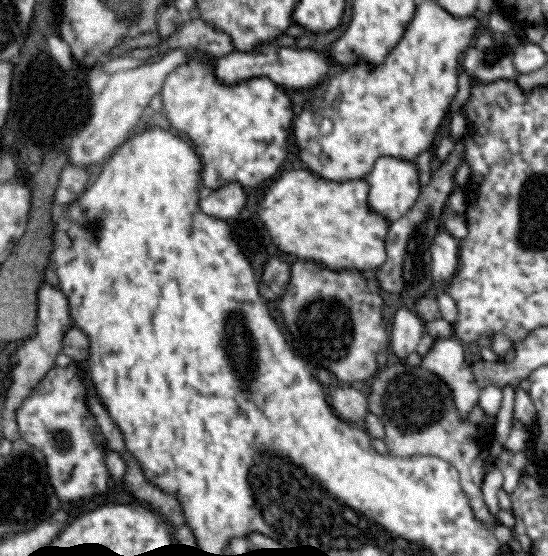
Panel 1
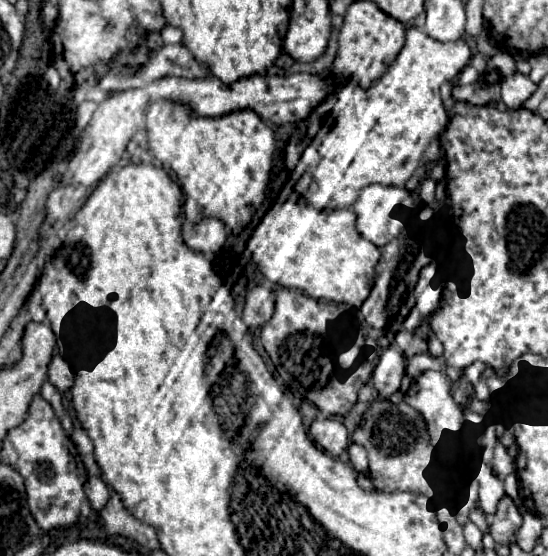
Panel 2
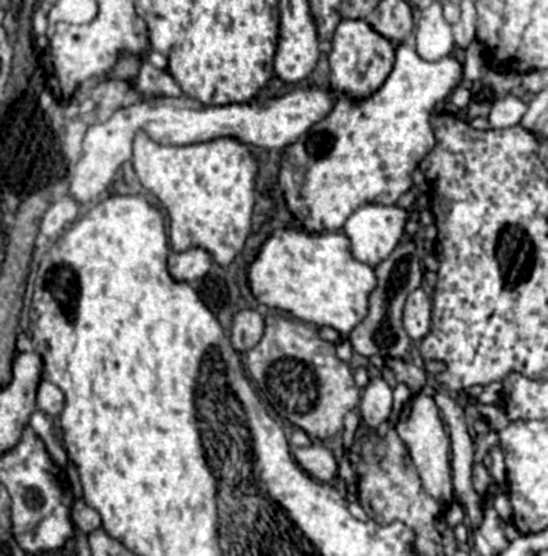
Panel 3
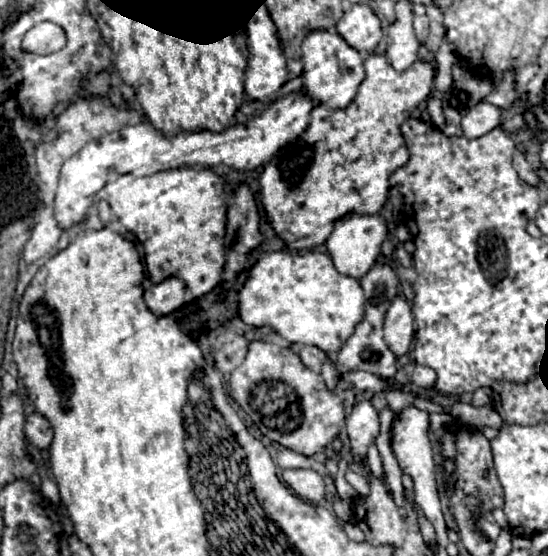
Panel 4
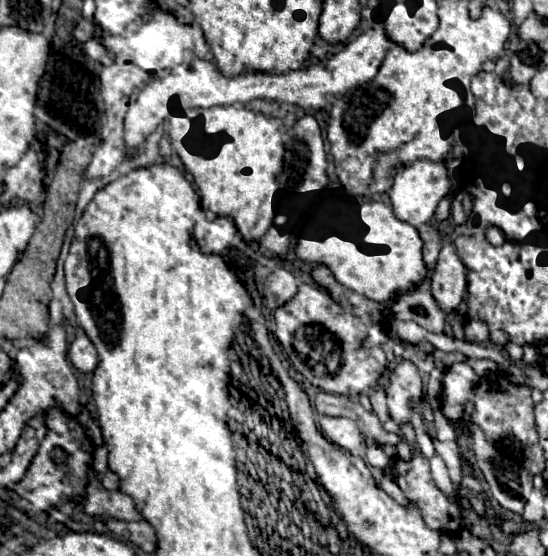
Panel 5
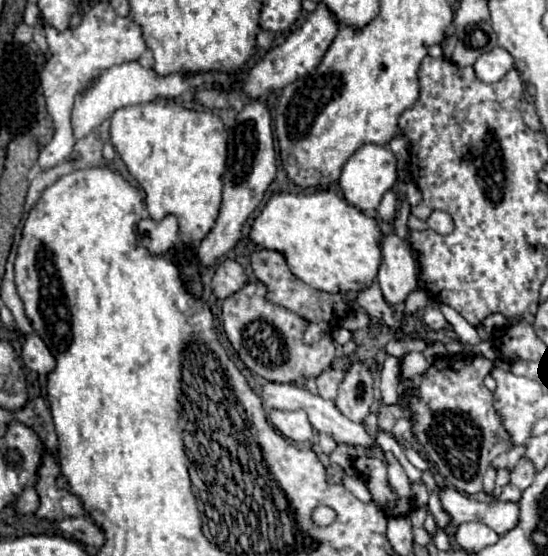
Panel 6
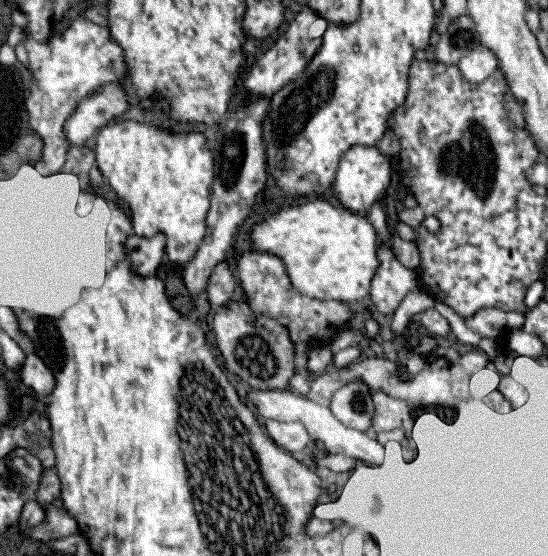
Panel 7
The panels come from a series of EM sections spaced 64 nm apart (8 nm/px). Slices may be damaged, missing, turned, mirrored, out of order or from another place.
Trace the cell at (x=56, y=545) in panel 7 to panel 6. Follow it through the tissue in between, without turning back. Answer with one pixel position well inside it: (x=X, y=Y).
(x=81, y=529)

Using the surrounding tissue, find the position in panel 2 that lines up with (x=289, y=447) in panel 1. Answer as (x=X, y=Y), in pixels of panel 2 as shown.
(x=271, y=477)

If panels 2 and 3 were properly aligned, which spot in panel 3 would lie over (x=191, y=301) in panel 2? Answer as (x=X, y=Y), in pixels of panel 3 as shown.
(x=179, y=324)

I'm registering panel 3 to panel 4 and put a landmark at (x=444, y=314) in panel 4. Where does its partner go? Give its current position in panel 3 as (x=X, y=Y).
(x=462, y=302)

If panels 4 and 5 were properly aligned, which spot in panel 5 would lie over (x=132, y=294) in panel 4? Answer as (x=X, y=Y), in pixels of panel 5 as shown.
(x=187, y=225)

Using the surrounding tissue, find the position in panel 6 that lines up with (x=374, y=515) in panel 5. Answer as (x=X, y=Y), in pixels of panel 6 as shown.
(x=329, y=506)

